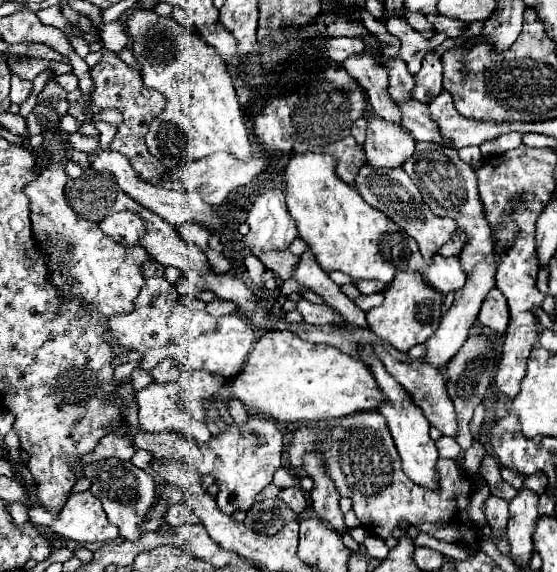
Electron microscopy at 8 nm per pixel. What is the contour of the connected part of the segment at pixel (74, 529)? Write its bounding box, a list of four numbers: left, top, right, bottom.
[29,491,119,543]

